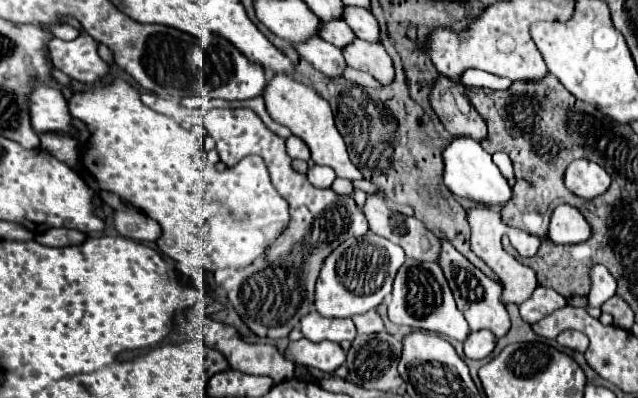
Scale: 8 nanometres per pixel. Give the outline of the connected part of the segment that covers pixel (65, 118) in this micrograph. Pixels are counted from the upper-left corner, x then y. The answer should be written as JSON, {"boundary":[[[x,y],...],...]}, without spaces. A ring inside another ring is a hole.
{"boundary":[[[34,86],[34,90],[28,96],[28,112],[30,112],[30,122],[36,132],[54,132],[54,130],[64,130],[76,134],[76,130],[70,128],[70,112],[68,104],[58,88],[50,86]]]}

